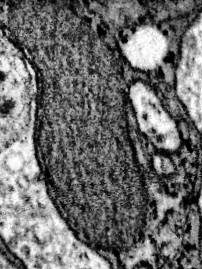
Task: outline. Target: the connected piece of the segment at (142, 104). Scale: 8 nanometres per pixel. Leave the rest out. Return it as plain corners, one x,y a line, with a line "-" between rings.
134,80
128,86
128,100
134,108
140,132
152,142
156,150
174,154
182,144
180,130
172,116
166,112
156,90
142,80

